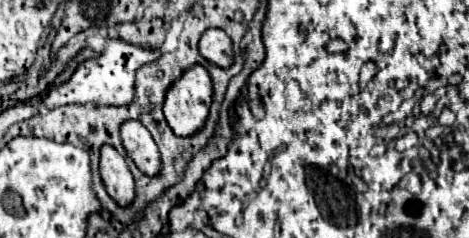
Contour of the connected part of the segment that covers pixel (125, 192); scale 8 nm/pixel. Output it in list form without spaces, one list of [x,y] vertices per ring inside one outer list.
[[[104,145],[100,149],[100,175],[108,189],[108,195],[120,207],[130,207],[132,199],[136,197],[134,177],[128,171],[124,157],[110,145]]]

